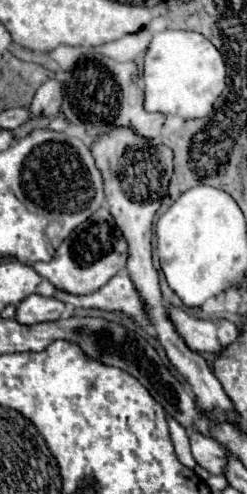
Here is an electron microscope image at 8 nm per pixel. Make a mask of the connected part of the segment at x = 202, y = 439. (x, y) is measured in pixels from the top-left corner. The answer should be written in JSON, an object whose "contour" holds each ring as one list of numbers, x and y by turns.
{"contour":[[191,432,189,442,191,442,193,458,199,466,209,470,211,474,223,474,223,468,227,464,225,450,213,438,203,436,201,432]]}

